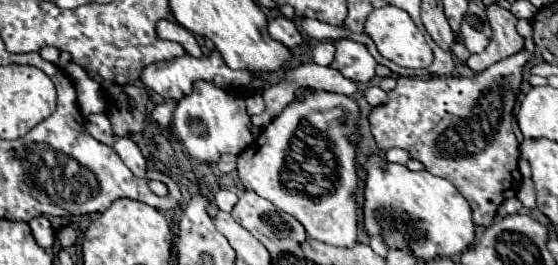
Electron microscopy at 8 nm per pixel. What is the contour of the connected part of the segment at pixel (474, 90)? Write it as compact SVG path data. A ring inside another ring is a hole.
M519 20L517 32L525 38L525 48L521 52L495 62L493 66L489 66L481 74L475 74L473 78L433 76L431 80L421 80L399 76L397 86L389 90L389 100L383 106L373 108L373 112L369 114L371 132L377 140L379 150L389 148L409 150L411 158L421 160L431 174L449 180L465 196L473 210L473 218L477 220L477 224L483 226L489 226L495 220L497 208L503 204L503 200L516 196L523 178L517 168L519 142L513 132L513 108L517 94L521 92L523 68L533 58L535 52L531 21Z

